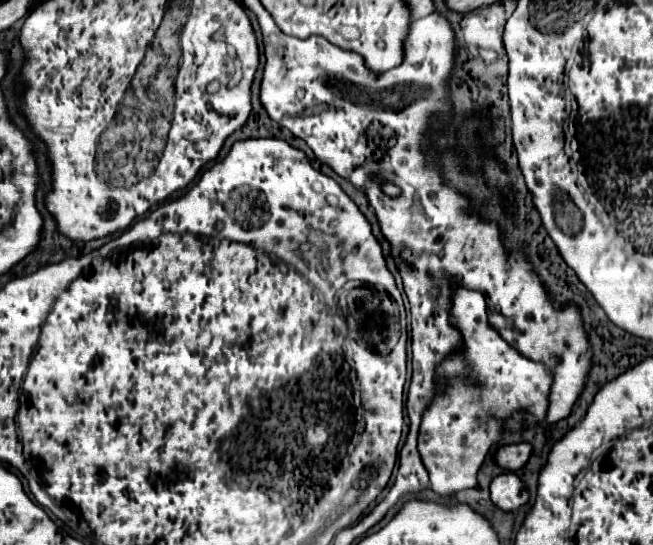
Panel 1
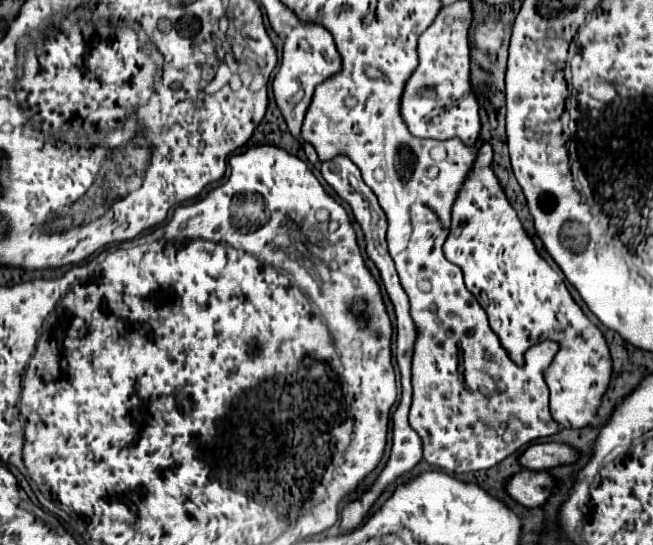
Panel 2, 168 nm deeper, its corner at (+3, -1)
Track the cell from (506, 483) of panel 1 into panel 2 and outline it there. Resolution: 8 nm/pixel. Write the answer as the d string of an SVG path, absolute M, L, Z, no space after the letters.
M521 471L507 479L505 491L507 495L523 507L539 507L547 501L553 489L553 477L547 473Z

